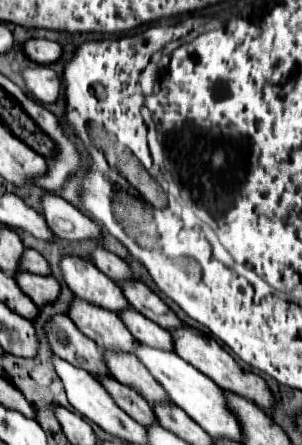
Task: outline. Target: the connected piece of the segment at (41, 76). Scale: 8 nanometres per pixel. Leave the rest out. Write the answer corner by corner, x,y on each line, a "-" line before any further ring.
48,65
26,67
22,71
28,95
38,103
54,103
60,93
60,77

